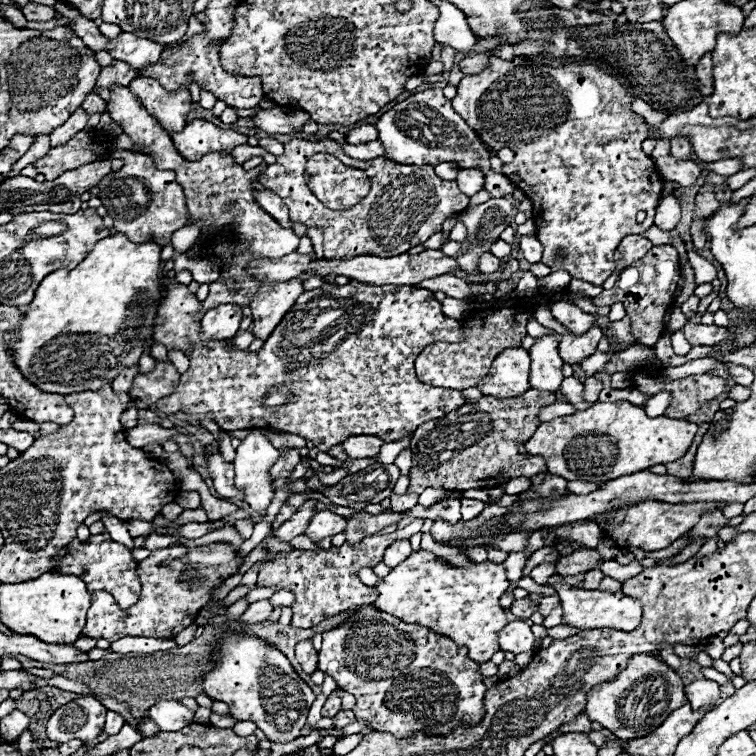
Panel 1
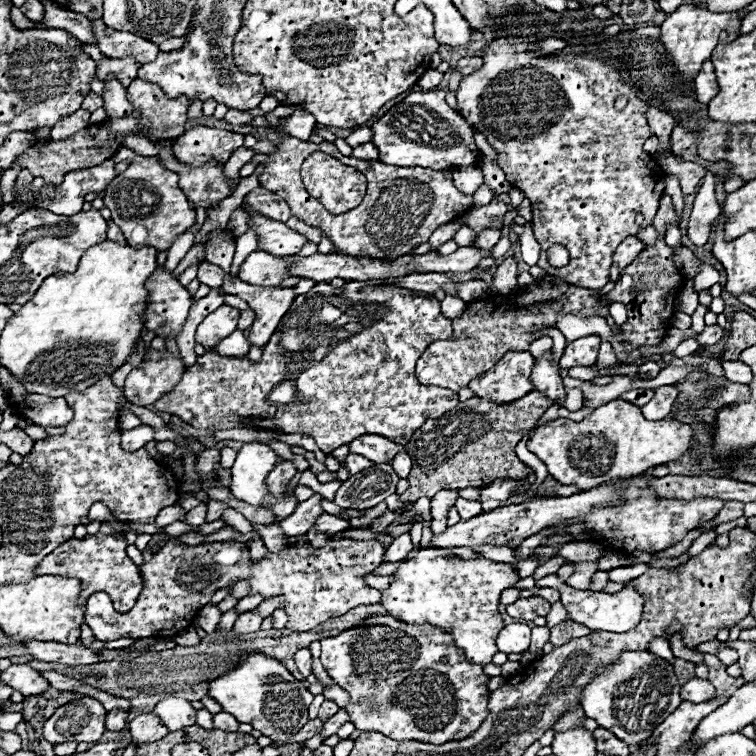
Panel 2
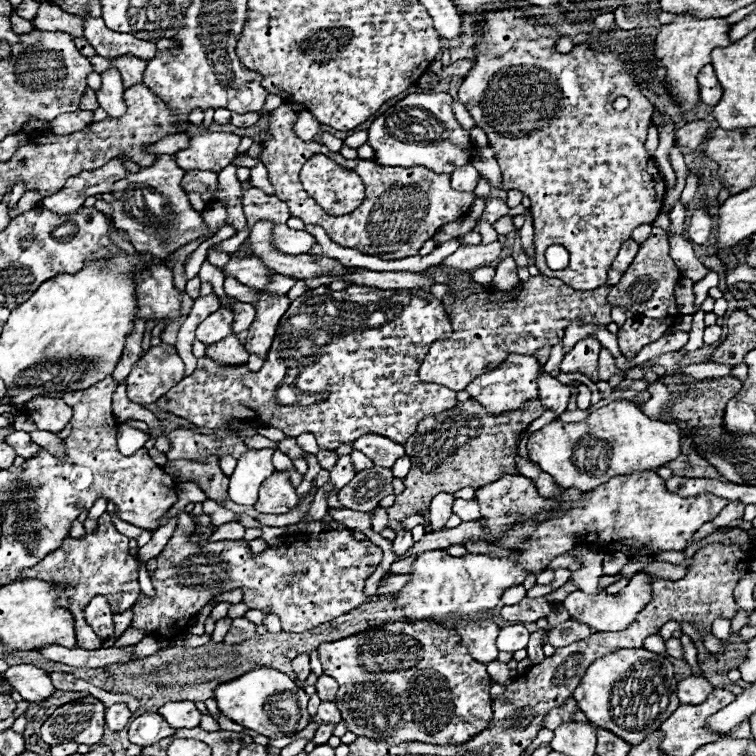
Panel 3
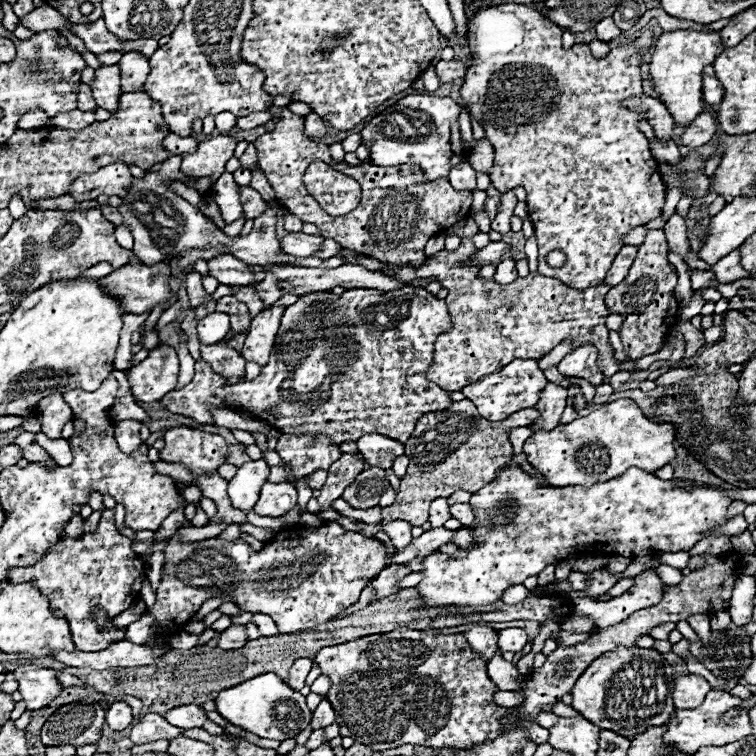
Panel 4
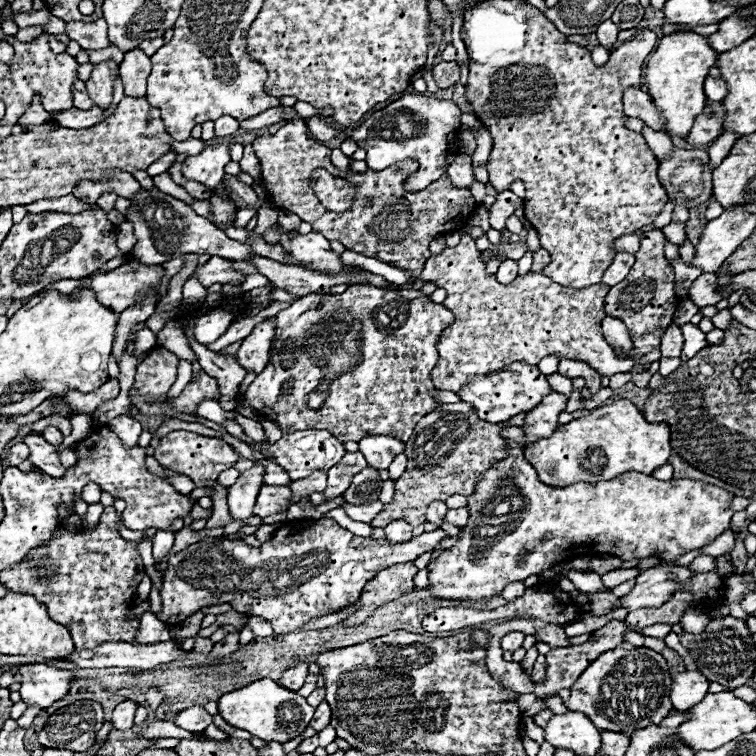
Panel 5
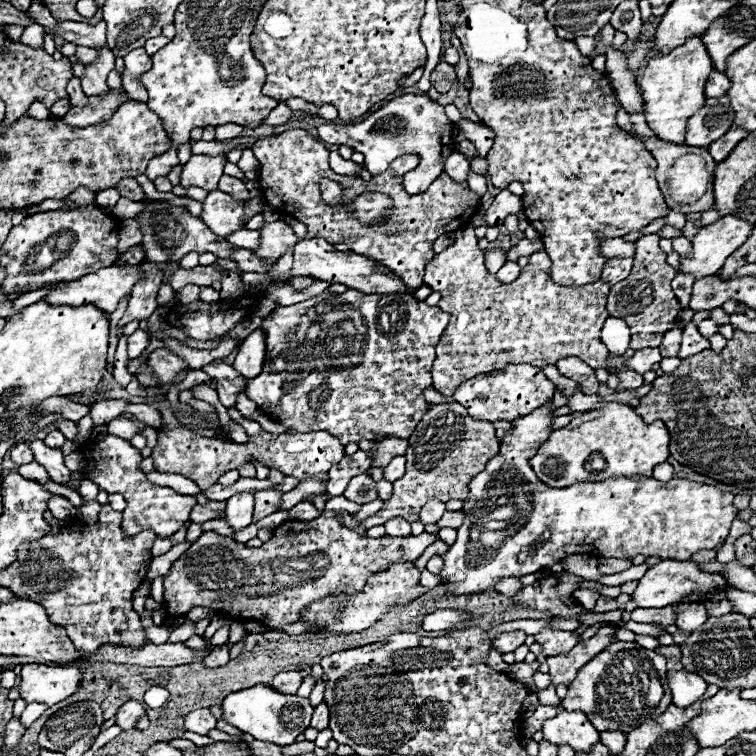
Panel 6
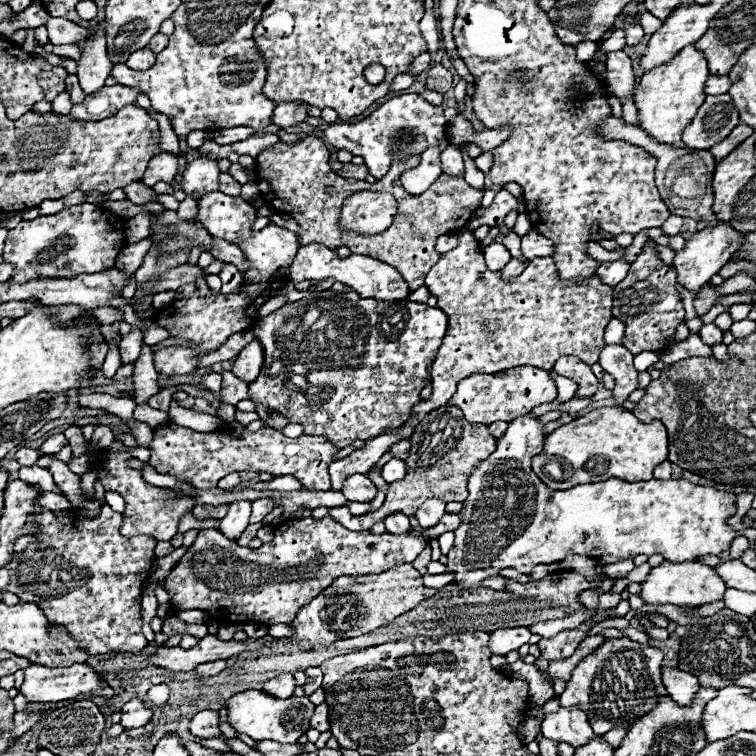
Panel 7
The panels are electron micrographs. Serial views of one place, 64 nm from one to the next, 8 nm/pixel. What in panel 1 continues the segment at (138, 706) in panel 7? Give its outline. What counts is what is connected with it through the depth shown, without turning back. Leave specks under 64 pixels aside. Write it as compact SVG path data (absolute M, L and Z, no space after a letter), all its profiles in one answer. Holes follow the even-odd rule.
M108 710L108 716L106 716L106 726L104 726L104 732L106 732L108 736L112 736L112 734L120 732L120 728L122 728L124 724L126 724L126 722L124 722L124 718L122 718L120 714L116 714L116 712Z

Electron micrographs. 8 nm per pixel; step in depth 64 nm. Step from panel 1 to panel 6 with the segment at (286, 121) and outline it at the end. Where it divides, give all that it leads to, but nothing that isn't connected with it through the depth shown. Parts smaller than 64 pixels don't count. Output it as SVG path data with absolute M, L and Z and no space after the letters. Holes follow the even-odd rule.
M402 94L380 110L372 112L364 122L358 124L320 124L316 126L318 138L328 144L346 144L352 146L356 152L366 156L364 166L370 170L372 176L382 174L392 160L404 154L416 154L420 157L417 168L404 174L403 185L409 194L419 194L444 172L444 156L442 156L442 134L452 132L452 122L448 120L444 106L430 100L424 94ZM398 134L398 136L388 136Z

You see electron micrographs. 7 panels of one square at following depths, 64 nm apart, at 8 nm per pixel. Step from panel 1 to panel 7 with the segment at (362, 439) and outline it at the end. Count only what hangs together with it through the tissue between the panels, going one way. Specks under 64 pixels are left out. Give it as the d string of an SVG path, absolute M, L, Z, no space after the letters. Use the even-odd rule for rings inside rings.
M398 440L396 444L392 444L388 448L388 452L394 456L394 458L400 458L400 460L406 460L410 456L410 440Z

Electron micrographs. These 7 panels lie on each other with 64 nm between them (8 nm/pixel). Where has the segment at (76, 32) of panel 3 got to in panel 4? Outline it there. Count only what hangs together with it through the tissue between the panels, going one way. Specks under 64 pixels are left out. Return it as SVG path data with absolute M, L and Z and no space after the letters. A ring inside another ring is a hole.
M48 4L32 10L28 16L20 20L24 26L28 26L32 32L42 32L42 30L58 30L58 28L72 28L72 22L68 22L60 12L50 8Z

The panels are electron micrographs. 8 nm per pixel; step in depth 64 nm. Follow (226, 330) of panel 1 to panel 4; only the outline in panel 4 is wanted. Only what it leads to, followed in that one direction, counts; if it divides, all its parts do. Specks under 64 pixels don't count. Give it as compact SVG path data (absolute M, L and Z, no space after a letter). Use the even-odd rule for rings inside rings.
M212 312L198 322L198 336L202 344L216 344L226 338L230 316L224 312Z

